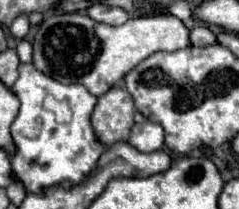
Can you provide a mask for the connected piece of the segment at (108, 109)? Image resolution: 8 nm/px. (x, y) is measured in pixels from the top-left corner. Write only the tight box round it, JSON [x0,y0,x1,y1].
[91,87,135,147]

